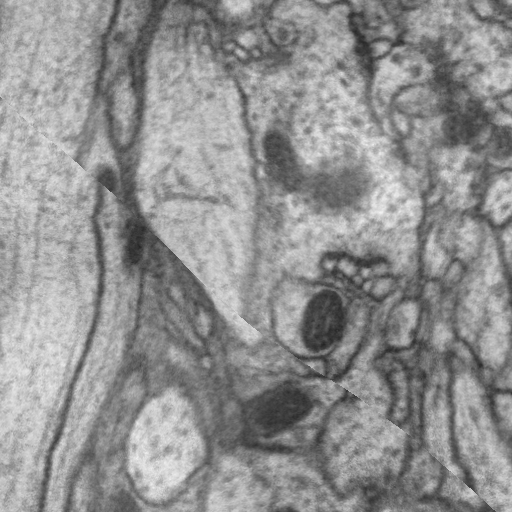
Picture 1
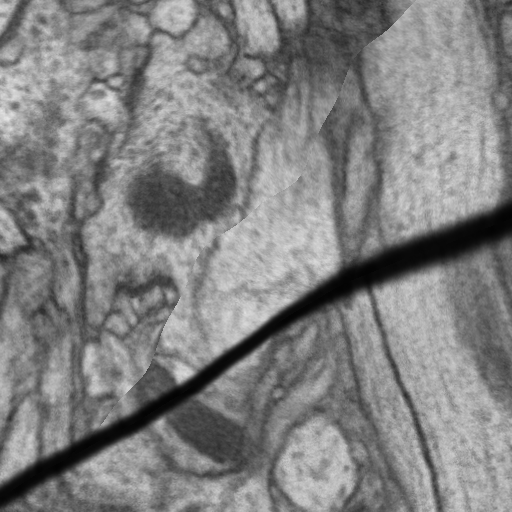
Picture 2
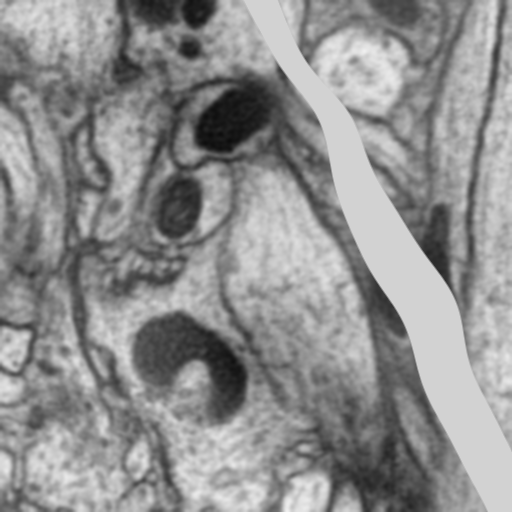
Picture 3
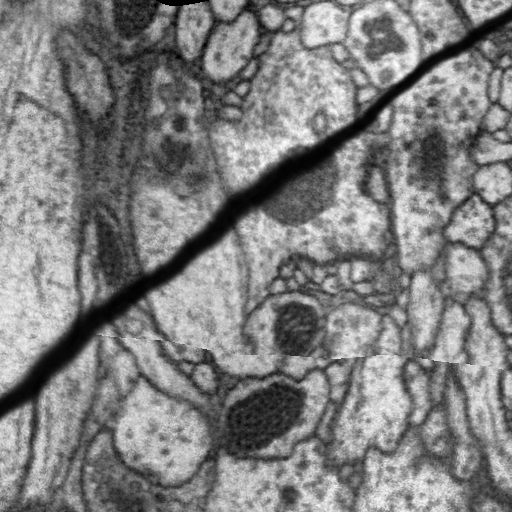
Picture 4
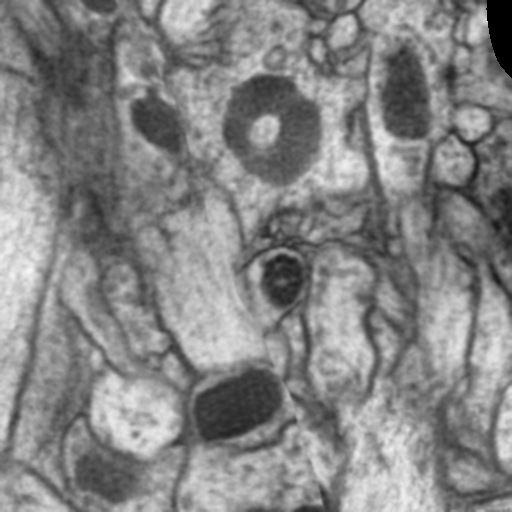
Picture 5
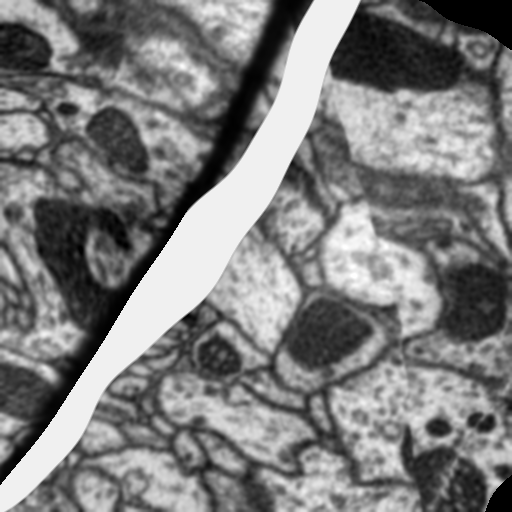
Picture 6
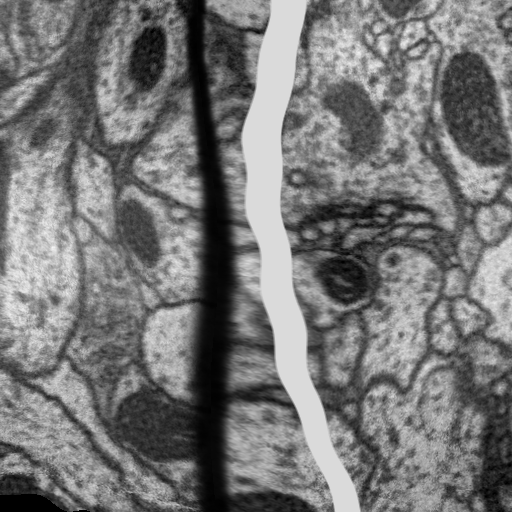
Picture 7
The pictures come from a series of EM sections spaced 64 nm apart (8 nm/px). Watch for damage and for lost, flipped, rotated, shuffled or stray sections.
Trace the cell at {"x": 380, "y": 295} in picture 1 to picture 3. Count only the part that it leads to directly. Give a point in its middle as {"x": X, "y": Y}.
{"x": 112, "y": 251}

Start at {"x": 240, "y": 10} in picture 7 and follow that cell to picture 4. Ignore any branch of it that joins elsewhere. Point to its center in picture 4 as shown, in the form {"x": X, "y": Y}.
{"x": 229, "y": 48}

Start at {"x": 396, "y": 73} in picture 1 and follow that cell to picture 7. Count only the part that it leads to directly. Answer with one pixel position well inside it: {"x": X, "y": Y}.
{"x": 412, "y": 34}

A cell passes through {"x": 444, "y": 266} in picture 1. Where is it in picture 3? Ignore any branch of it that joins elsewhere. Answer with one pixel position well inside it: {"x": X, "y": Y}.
{"x": 79, "y": 460}

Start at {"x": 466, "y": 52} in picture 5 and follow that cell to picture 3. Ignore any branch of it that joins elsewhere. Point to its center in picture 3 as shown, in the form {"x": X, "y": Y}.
{"x": 5, "y": 439}

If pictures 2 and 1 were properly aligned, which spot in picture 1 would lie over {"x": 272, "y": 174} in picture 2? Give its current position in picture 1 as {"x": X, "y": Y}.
{"x": 226, "y": 115}

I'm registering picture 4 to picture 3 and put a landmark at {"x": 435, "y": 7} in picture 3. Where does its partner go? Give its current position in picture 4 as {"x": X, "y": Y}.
{"x": 90, "y": 488}

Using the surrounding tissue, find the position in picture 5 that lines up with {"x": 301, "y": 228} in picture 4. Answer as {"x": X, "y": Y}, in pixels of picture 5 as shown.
{"x": 290, "y": 190}

